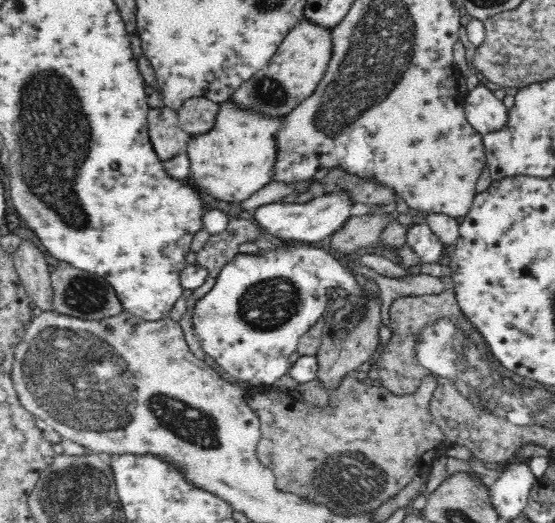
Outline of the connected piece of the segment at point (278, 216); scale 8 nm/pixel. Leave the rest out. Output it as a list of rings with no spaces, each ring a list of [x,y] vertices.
[[[349,190],[319,191],[316,197],[305,203],[279,201],[262,205],[256,209],[254,217],[267,233],[271,233],[279,239],[309,244],[315,241],[325,241],[332,234],[341,231],[342,227],[345,227],[345,223],[352,217],[355,204]]]

